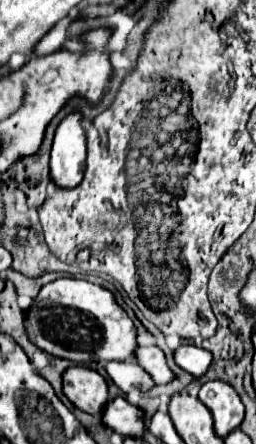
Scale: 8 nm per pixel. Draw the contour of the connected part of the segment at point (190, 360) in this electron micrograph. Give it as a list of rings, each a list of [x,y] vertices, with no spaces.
[[[193,344],[179,346],[173,352],[173,358],[175,358],[175,364],[179,368],[183,368],[185,372],[189,372],[195,378],[203,376],[211,366],[211,354],[207,350],[203,350],[203,348],[193,346]]]

